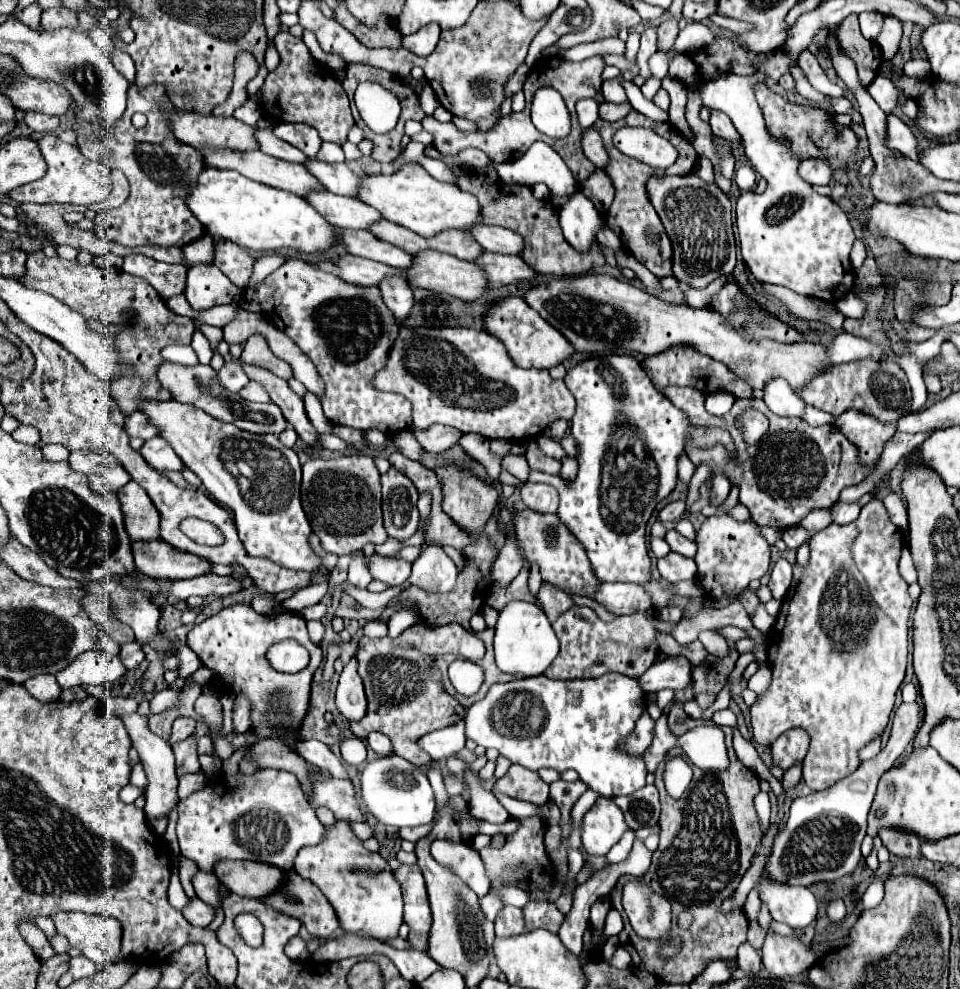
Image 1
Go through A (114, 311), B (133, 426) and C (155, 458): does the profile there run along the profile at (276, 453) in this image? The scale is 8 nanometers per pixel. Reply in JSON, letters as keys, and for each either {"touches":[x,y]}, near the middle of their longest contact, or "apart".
{"A":{"touches":[151,398]},"B":{"touches":[148,420]},"C":{"touches":[172,448]}}

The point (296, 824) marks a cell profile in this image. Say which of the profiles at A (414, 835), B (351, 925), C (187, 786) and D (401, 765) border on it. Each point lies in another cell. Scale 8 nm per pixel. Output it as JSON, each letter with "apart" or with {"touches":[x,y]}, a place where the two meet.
{"A":"apart","B":{"touches":[310,845]},"C":{"touches":[192,793]},"D":"apart"}

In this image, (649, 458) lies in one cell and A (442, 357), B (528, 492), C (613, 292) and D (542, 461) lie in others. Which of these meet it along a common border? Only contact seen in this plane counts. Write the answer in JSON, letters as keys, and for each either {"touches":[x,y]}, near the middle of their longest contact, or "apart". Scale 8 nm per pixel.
{"A":{"touches":[574,398]},"B":{"touches":[552,486]},"C":{"touches":[602,353]},"D":{"touches":[544,472]}}

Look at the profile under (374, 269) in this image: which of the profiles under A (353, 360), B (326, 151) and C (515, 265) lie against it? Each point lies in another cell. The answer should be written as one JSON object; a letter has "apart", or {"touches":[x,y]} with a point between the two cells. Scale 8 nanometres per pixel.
{"A":{"touches":[356,284]},"B":"apart","C":"apart"}

